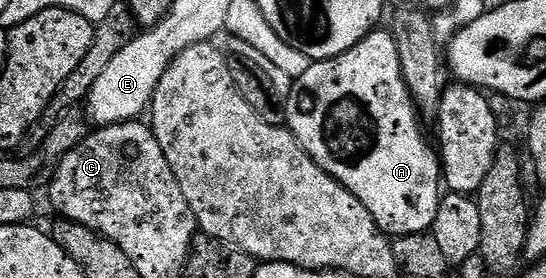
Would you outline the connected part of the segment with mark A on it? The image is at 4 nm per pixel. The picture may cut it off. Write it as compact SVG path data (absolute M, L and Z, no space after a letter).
M373 30L357 45L353 45L353 49L349 49L332 59L320 59L312 62L310 69L300 79L294 80L290 86L291 95L289 91L285 99L286 126L297 137L297 141L305 149L305 153L309 153L309 157L313 157L313 161L318 167L334 177L345 189L349 189L349 193L353 193L353 197L357 197L357 201L361 201L361 205L365 205L365 209L369 209L369 213L374 217L375 224L379 226L380 231L388 236L421 235L430 232L433 221L437 217L441 198L441 190L439 191L439 187L441 188L441 160L438 150L432 144L430 147L426 137L423 136L422 125L424 126L424 124L421 122L421 116L403 80L399 47L395 44L395 37L390 30Z

